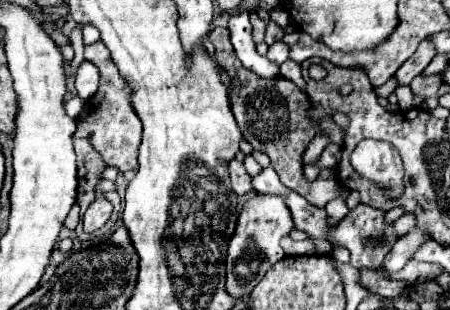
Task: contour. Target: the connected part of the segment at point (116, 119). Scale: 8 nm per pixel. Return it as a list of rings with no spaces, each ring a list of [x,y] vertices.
[[[103,41],[87,45],[85,59],[91,61],[99,69],[101,81],[99,81],[97,93],[85,103],[85,109],[77,119],[75,137],[87,139],[101,153],[101,157],[105,159],[109,167],[117,167],[119,171],[135,171],[137,169],[137,147],[141,143],[141,121],[131,105],[131,89],[121,77]]]

